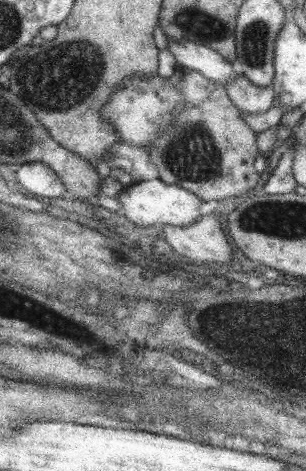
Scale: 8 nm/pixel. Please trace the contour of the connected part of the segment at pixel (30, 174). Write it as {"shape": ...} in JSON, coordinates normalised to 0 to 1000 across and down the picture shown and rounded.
{"shape":[[[127,344],[72,346],[52,363],[52,386],[121,423],[199,420],[216,401],[186,372]]]}

